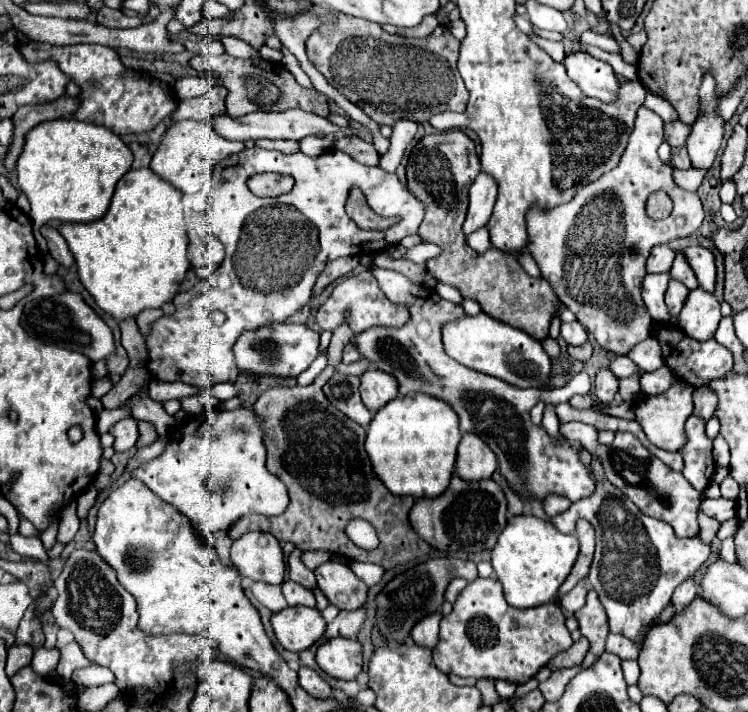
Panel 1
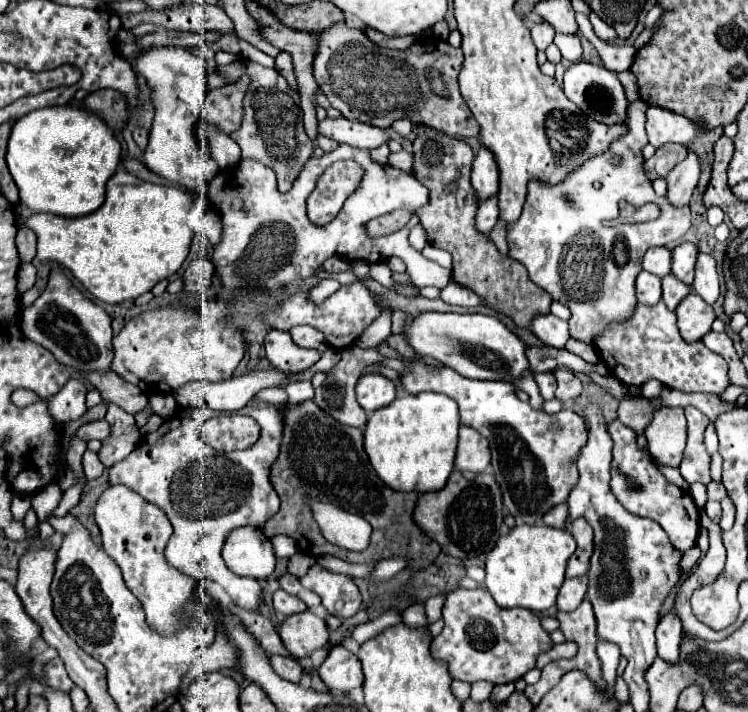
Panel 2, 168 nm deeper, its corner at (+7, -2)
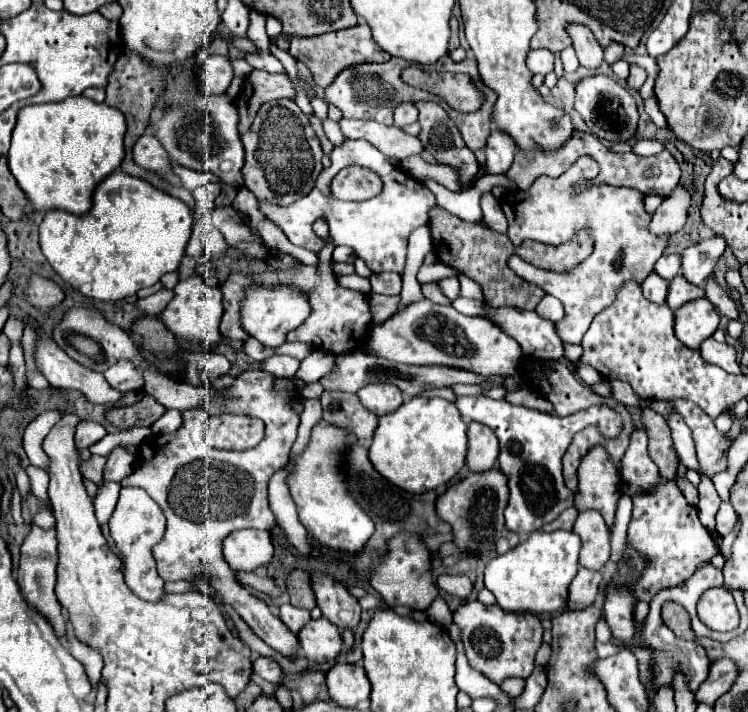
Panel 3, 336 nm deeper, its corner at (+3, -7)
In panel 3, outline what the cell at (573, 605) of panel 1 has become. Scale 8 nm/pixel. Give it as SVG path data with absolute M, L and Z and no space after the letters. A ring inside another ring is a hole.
M579 569L575 579L569 585L569 599L567 607L571 611L581 611L589 605L593 605L597 593L599 593L599 583L601 583L601 573L599 571L589 571L589 569Z

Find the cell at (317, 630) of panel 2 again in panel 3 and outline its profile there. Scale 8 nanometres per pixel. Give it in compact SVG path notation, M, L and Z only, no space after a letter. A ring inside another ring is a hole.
M325 617L309 621L297 635L305 659L311 663L331 663L341 651L341 633Z

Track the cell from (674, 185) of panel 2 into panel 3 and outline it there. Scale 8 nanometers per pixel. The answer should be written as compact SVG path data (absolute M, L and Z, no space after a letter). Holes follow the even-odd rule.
M677 185L675 191L659 205L653 215L649 229L653 233L677 233L687 221L687 209L691 205L691 195L683 185Z

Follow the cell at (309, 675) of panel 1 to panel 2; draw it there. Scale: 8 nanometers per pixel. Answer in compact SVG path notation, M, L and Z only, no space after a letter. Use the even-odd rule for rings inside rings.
M269 656L269 664L281 678L285 678L289 682L301 680L303 668L299 666L299 662L293 656Z

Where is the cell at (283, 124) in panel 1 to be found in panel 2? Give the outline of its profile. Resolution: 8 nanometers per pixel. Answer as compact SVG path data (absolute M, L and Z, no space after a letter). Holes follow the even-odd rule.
M325 118L323 122L319 122L319 134L365 150L373 150L389 142L389 132L385 128L369 126L365 122L353 122L347 118Z

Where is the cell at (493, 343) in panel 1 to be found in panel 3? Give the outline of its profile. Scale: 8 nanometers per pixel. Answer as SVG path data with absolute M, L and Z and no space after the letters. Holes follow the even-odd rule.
M429 299L411 303L399 315L373 325L367 337L367 347L375 355L397 363L445 365L483 377L509 377L519 375L523 369L523 351L519 343L493 325L493 321L461 315L453 307L443 307Z

